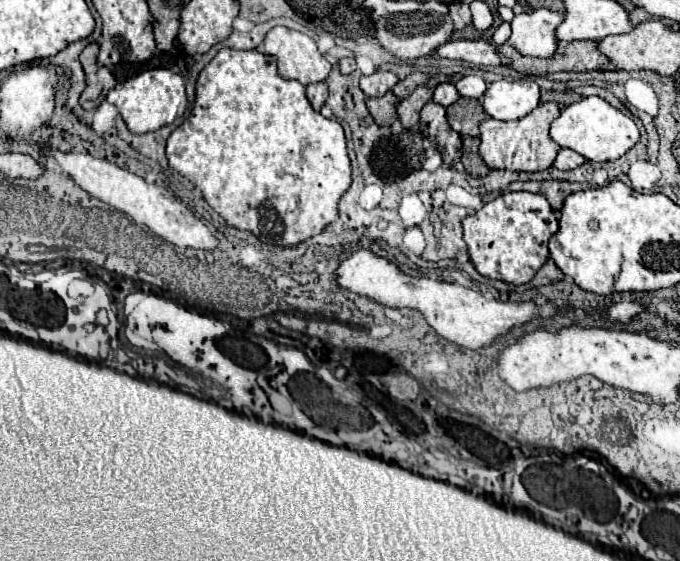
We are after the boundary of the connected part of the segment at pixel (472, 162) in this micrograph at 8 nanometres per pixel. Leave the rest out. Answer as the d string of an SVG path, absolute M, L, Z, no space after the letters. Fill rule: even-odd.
M464 137L462 163L464 163L464 169L466 169L470 175L484 177L484 175L490 173L490 169L488 169L486 163L480 159L480 155L478 155L478 145L480 145L480 139L478 139L478 137Z

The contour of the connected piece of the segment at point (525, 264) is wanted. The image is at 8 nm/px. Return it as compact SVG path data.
M520 191L520 193L504 193L504 195L496 197L494 201L482 205L482 209L478 209L474 215L468 215L462 221L462 227L464 227L464 241L468 245L470 261L480 275L490 277L490 279L500 279L510 285L524 285L546 263L546 259L550 255L548 241L558 231L558 219L556 219L550 203L542 195Z

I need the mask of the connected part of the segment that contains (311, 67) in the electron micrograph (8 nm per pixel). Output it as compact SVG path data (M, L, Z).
M274 27L266 33L264 37L264 43L262 43L262 53L268 55L268 57L274 57L276 63L278 63L278 75L284 77L284 79L294 79L302 85L308 85L308 83L318 83L318 81L324 81L332 69L332 65L326 61L326 57L318 51L316 43L312 37L300 33L300 31L294 31L294 29L288 29L288 27Z

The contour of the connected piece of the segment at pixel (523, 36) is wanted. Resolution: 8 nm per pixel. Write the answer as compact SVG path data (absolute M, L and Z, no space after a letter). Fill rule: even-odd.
M544 7L520 13L510 23L512 35L508 37L508 43L522 55L550 57L558 47L554 31L560 21L562 13L552 13Z

